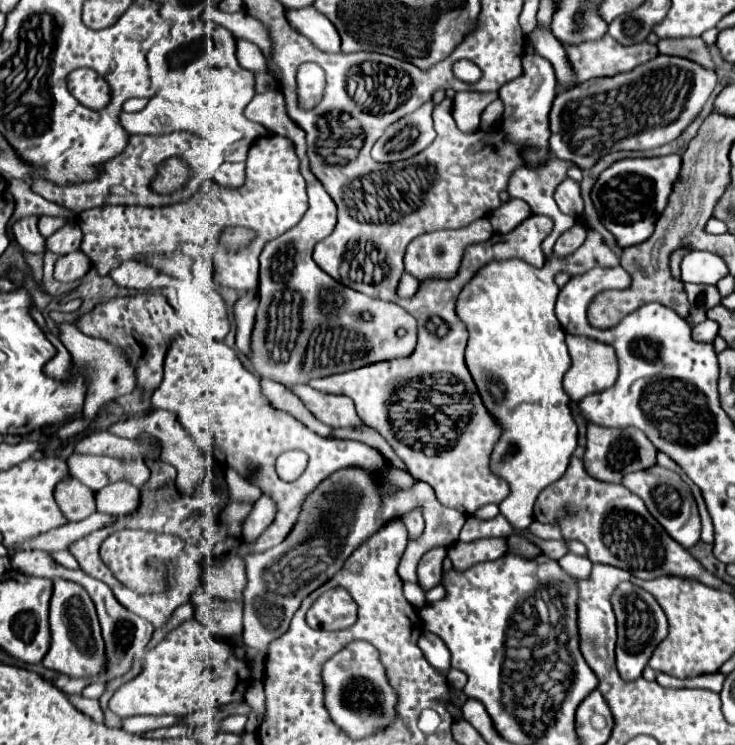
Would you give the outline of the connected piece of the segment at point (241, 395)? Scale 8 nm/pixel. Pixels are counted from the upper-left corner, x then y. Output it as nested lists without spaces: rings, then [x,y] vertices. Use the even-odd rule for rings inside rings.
[[[191,335],[175,337],[169,343],[165,355],[165,377],[161,385],[153,391],[151,401],[153,407],[177,415],[179,423],[193,437],[195,449],[199,447],[201,457],[207,459],[205,453],[211,453],[221,467],[237,471],[237,475],[257,485],[263,495],[275,501],[275,521],[253,543],[243,541],[237,547],[237,553],[241,557],[259,551],[263,553],[279,545],[291,531],[307,493],[311,493],[313,487],[317,487],[325,479],[325,475],[331,475],[333,469],[355,465],[377,469],[381,483],[387,483],[385,465],[374,448],[351,439],[319,437],[287,411],[271,407],[261,391],[259,377],[249,373],[237,359],[235,351],[227,347],[223,341],[197,339]],[[291,449],[305,451],[309,455],[309,463],[299,479],[287,483],[277,477],[275,459]]]

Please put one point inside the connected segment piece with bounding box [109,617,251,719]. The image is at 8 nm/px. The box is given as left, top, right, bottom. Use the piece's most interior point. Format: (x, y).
(191, 669)

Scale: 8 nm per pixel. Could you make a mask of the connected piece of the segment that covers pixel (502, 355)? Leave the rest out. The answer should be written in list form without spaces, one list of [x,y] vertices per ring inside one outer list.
[[[551,157],[543,167],[519,167],[509,177],[507,193],[511,197],[525,199],[533,213],[553,219],[553,231],[541,245],[545,253],[544,267],[537,269],[523,259],[489,261],[461,289],[455,307],[459,319],[469,331],[465,349],[467,369],[477,385],[485,409],[503,429],[489,457],[489,469],[509,485],[509,495],[499,503],[499,509],[501,515],[505,515],[517,529],[531,525],[537,495],[547,485],[563,477],[569,459],[578,447],[577,425],[569,409],[569,397],[561,385],[571,359],[565,345],[565,331],[555,317],[559,287],[569,281],[569,275],[581,275],[594,267],[619,265],[619,257],[595,231],[589,231],[587,241],[575,253],[567,257],[557,257],[553,253],[557,237],[576,223],[576,218],[573,222],[573,217],[557,211],[553,201],[553,191],[567,177],[569,167],[573,165]]]

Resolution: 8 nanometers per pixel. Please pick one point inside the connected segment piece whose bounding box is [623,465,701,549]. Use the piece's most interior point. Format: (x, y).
(662, 490)

